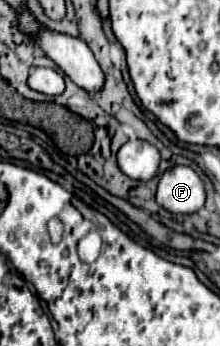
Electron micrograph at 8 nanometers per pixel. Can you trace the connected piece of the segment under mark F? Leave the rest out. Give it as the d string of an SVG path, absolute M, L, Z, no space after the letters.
M186 165L168 169L156 191L156 201L170 213L196 213L204 207L204 183L198 173Z

